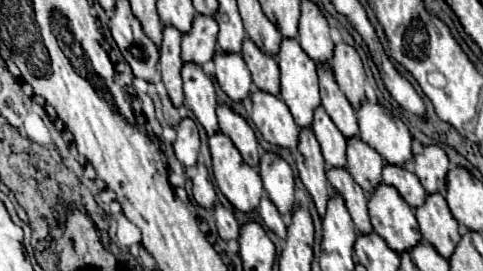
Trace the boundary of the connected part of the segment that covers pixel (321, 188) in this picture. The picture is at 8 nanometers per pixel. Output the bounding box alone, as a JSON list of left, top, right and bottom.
[294,129,330,217]

